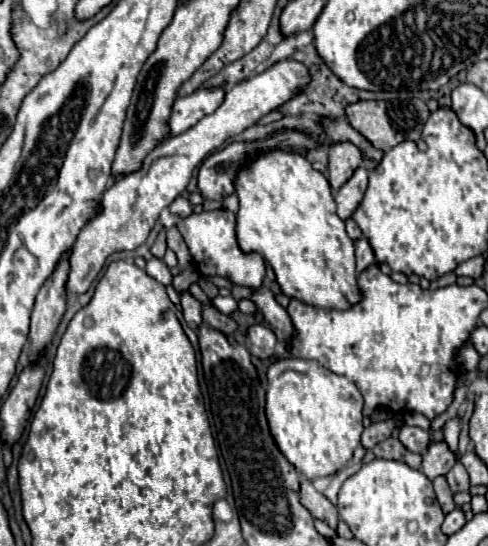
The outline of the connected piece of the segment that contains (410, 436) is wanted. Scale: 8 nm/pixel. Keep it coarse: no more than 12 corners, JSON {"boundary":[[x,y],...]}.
{"boundary":[[403,426],[399,440],[409,452],[425,454],[429,432]]}

